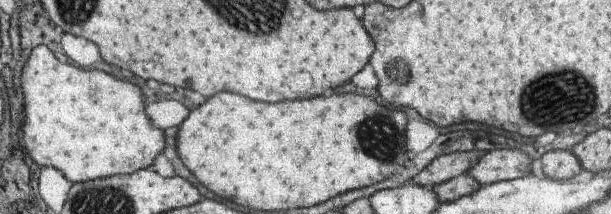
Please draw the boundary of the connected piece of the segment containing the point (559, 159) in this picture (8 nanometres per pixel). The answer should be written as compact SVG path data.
M571 150L546 152L537 163L537 171L552 180L565 181L582 172L580 161Z

